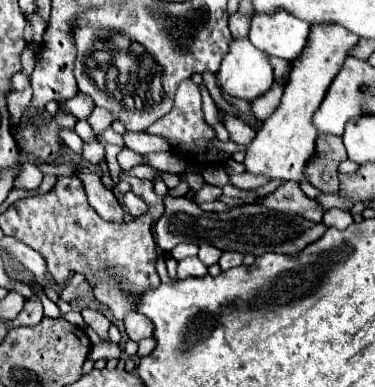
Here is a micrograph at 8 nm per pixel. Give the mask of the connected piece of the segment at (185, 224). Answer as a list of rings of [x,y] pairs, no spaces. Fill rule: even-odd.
[[[161,194],[161,198],[165,204],[165,212],[155,224],[155,238],[157,246],[165,252],[173,250],[179,242],[191,242],[197,246],[201,242],[207,242],[211,246],[217,246],[219,250],[237,250],[241,254],[255,254],[255,256],[261,256],[265,252],[295,254],[305,246],[309,246],[311,242],[319,240],[327,230],[325,224],[315,224],[301,216],[291,216],[275,210],[271,210],[269,220],[269,210],[259,204],[245,204],[239,208],[231,208],[227,212],[203,212],[189,198],[173,198],[169,194]]]

